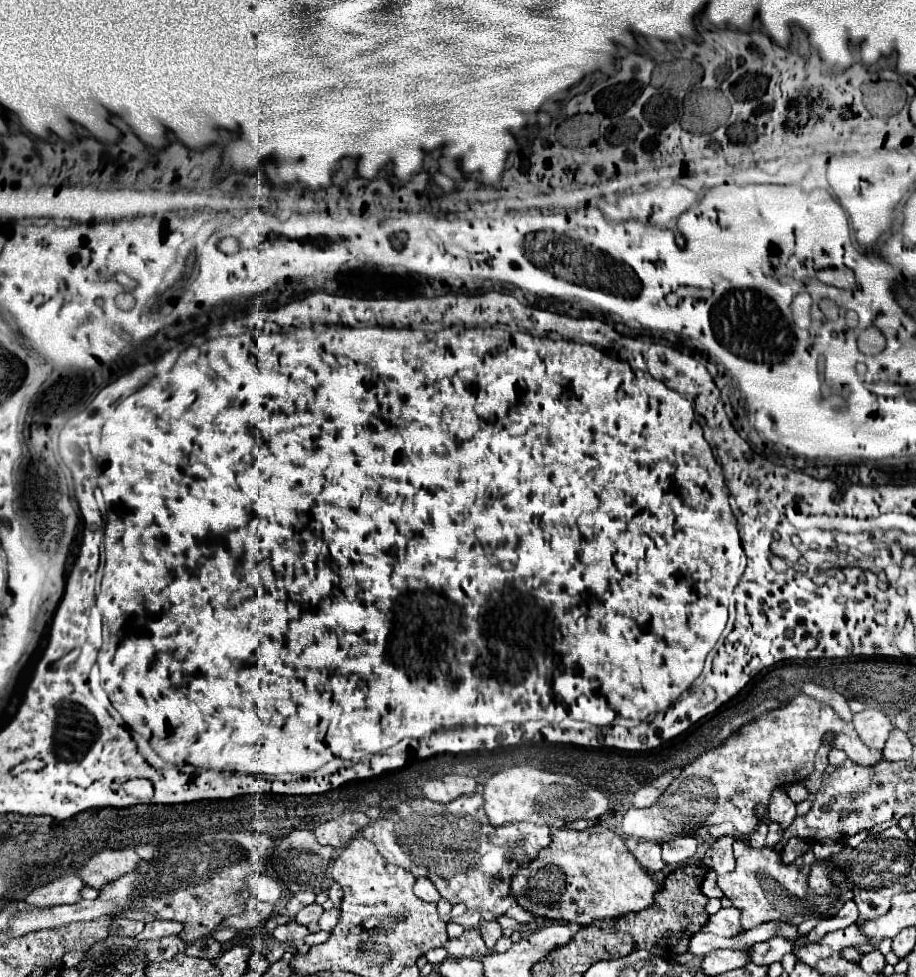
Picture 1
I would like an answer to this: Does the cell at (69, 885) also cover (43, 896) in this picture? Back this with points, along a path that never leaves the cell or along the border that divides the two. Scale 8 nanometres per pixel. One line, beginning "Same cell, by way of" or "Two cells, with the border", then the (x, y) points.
Same cell, by way of (54, 888)

